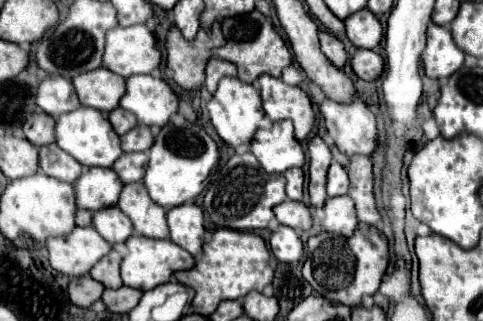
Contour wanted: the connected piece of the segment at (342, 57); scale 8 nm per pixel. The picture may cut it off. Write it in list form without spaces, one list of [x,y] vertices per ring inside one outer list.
[[[320,32],[320,46],[326,58],[336,66],[342,68],[346,64],[346,50],[338,38],[334,38],[330,32]]]

